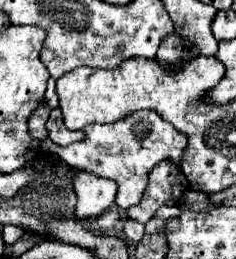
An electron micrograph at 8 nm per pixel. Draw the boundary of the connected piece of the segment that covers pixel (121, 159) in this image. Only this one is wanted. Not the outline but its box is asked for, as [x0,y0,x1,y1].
[39,111,187,209]

